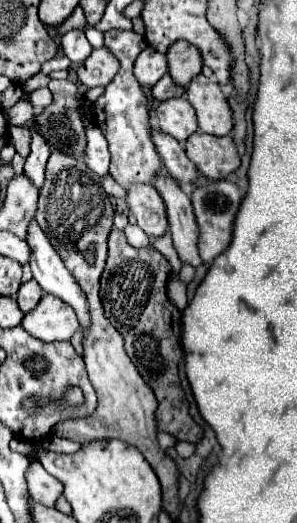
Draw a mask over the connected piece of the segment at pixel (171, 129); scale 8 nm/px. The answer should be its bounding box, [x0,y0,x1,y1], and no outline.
[157,97,199,141]

